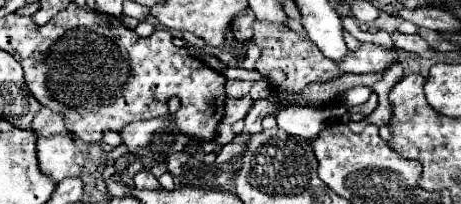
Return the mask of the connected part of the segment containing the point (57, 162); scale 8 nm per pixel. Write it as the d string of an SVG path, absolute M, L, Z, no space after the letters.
M71 135L37 137L37 161L39 169L53 181L59 183L65 177L79 177L85 155Z

